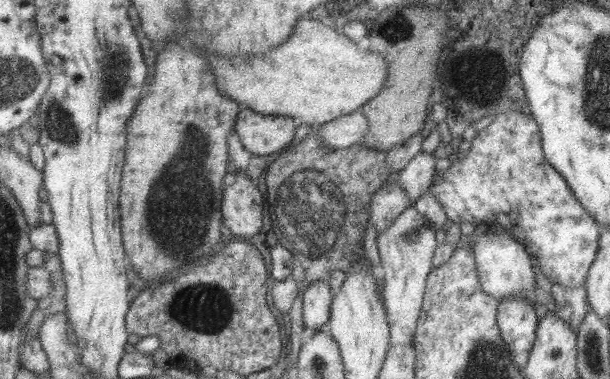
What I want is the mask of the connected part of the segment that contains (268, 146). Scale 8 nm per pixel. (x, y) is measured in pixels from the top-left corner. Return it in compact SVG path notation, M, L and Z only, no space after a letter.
M247 107L241 111L236 128L241 134L245 149L261 156L287 148L295 137L292 117L263 115Z

